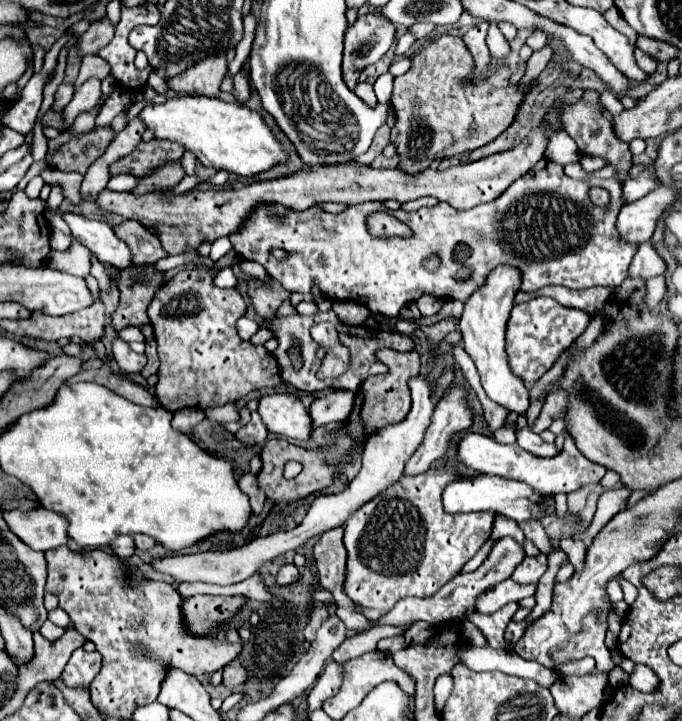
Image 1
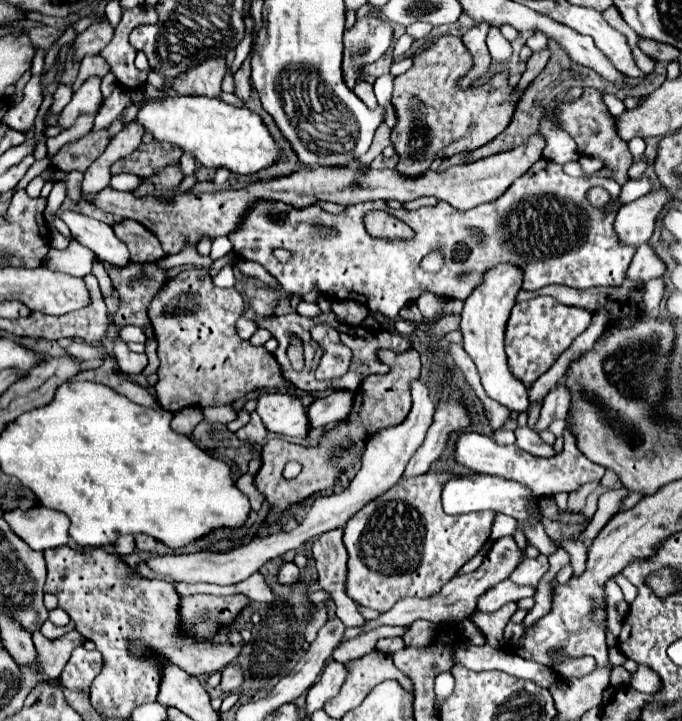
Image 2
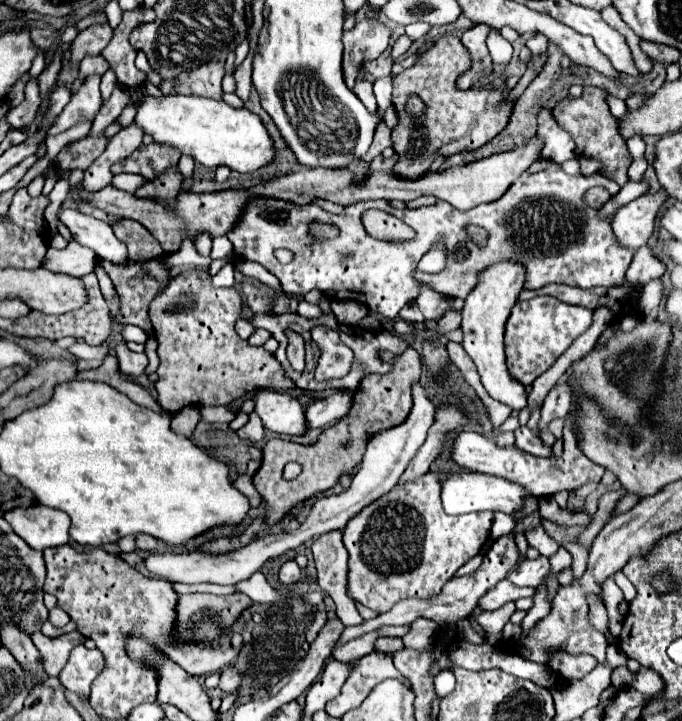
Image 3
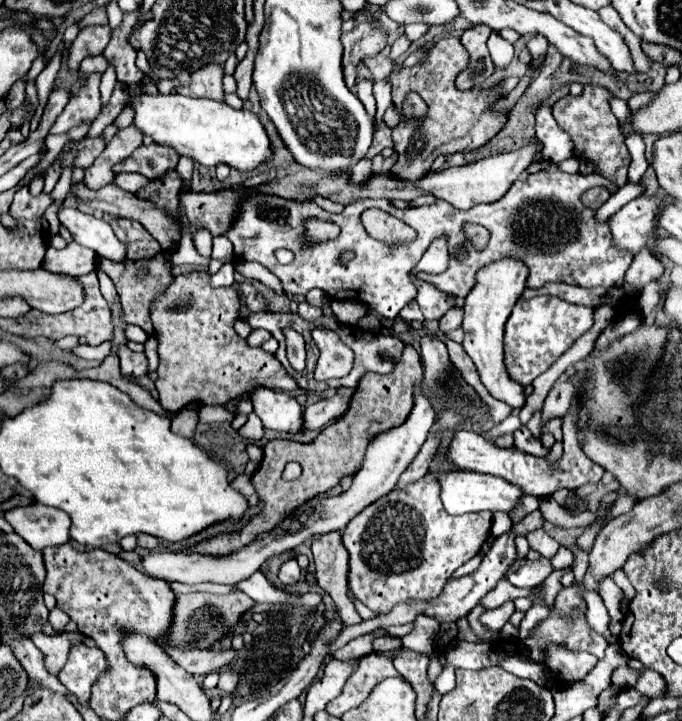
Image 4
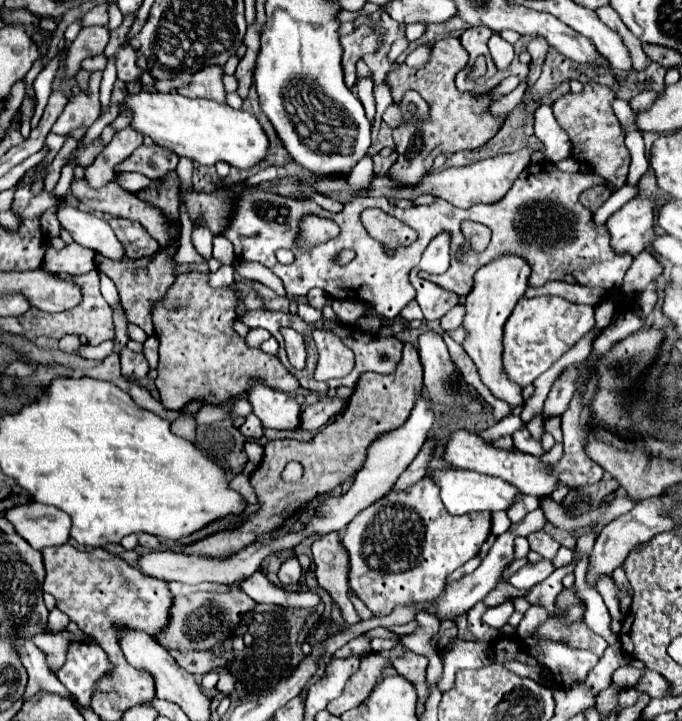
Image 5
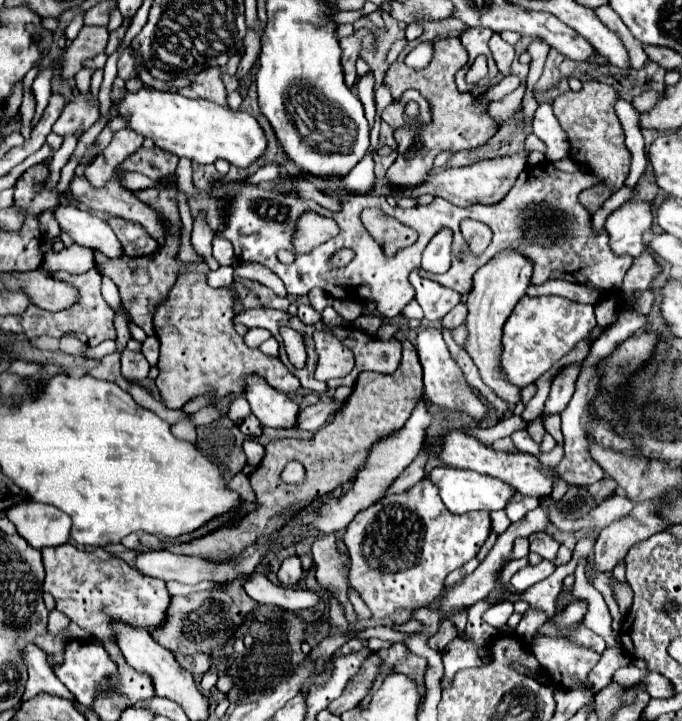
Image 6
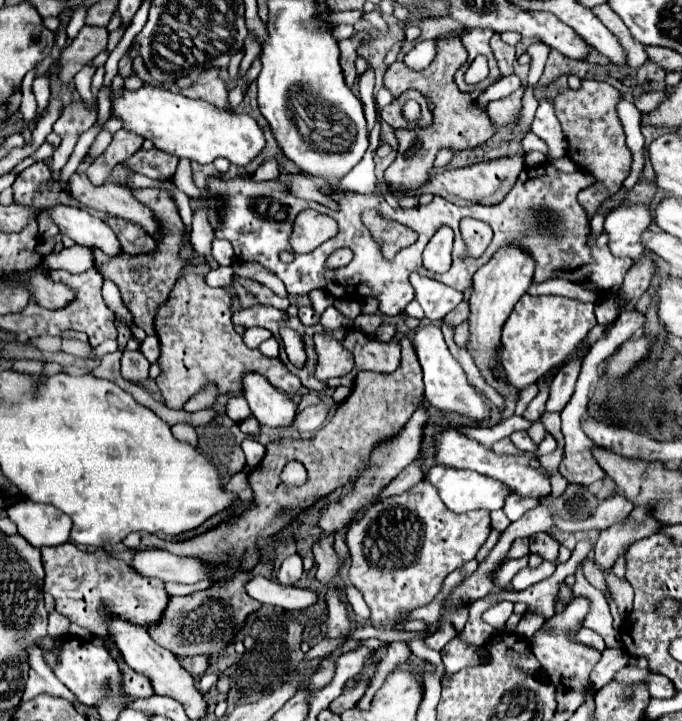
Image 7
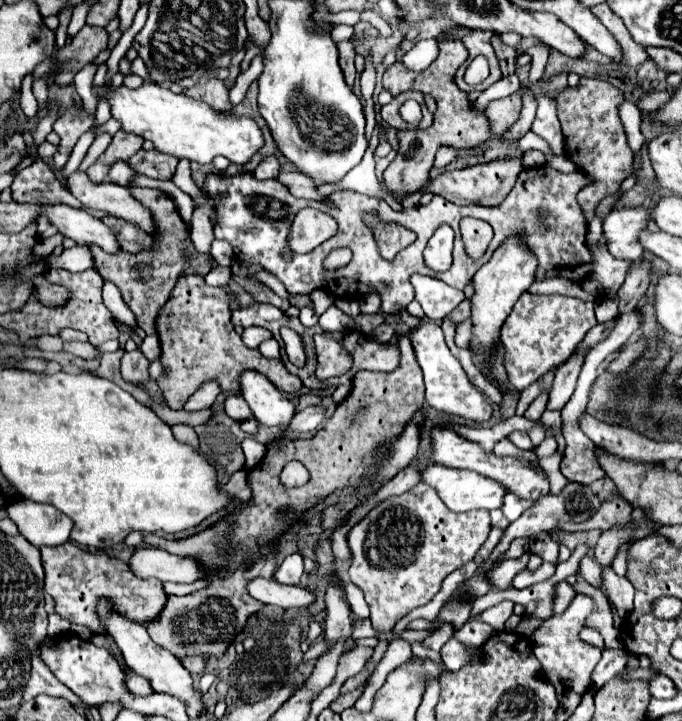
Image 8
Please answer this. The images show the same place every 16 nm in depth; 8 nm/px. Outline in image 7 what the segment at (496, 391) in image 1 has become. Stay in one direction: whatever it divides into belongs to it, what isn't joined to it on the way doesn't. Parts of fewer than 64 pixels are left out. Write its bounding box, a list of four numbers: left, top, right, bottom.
[466,246,534,402]

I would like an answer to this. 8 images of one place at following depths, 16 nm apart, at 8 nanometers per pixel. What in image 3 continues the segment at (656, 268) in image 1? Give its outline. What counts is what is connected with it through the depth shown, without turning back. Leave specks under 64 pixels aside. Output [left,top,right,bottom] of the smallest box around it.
[626,248,664,286]

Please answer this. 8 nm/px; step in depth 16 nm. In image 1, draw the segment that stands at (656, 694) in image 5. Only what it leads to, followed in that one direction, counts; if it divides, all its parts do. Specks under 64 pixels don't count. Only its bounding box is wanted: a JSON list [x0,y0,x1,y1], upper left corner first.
[630,664,658,690]

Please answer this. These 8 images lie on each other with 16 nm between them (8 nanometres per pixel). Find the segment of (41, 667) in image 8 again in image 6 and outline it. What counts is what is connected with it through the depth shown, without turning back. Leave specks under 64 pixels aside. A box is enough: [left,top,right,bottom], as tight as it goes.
[22,644,74,700]

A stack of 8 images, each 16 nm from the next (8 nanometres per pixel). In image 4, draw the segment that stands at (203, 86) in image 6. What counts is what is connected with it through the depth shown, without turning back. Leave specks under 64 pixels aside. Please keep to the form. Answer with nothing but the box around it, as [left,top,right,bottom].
[176,64,224,100]

